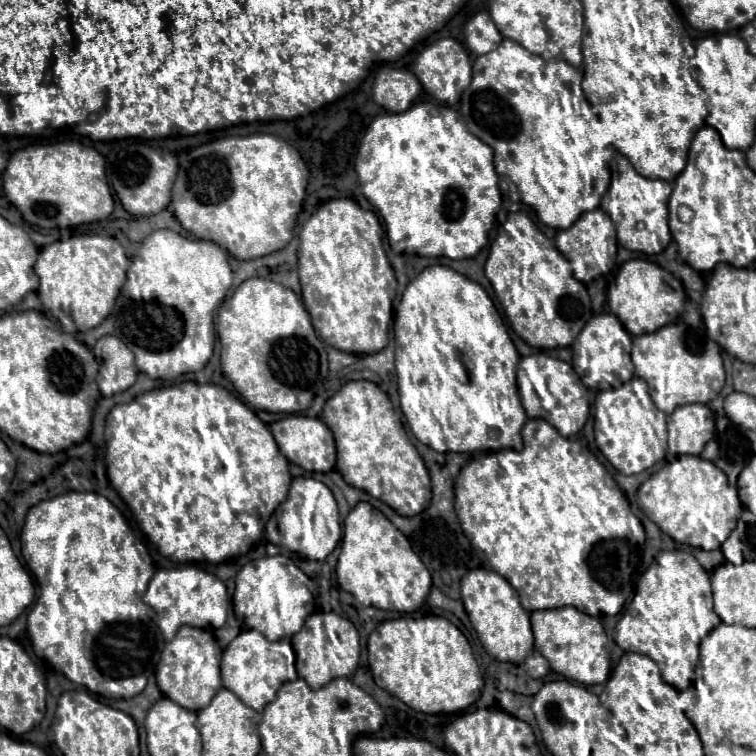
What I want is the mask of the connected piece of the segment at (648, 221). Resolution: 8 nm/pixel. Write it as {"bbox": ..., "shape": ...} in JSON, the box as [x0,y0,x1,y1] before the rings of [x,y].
{"bbox":[601,153,671,255],"shape":[[[619,153],[615,161],[617,173],[609,185],[609,191],[601,199],[601,209],[613,219],[617,227],[617,239],[625,249],[641,251],[647,255],[661,253],[671,241],[671,233],[667,227],[667,199],[671,197],[671,183],[641,177]]]}

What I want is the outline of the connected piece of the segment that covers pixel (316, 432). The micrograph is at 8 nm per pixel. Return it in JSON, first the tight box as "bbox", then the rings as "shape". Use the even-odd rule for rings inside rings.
{"bbox":[269,415,336,473],"shape":[[[289,415],[283,417],[275,423],[269,425],[279,451],[295,465],[303,467],[305,471],[317,471],[317,473],[327,473],[336,464],[336,447],[333,435],[329,427],[321,419],[311,419],[305,415]]]}

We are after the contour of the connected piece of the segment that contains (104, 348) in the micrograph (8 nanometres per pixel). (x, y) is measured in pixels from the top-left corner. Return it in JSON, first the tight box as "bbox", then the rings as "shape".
{"bbox":[93,335,137,397],"shape":[[[115,335],[101,337],[93,347],[93,353],[99,361],[97,385],[103,397],[121,393],[135,383],[137,379],[135,357],[119,337]]]}

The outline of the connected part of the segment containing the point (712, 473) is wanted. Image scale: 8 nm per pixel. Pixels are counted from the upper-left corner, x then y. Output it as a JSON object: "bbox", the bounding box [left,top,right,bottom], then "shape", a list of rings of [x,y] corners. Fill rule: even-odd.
{"bbox":[637,455,743,551],"shape":[[[681,455],[653,473],[639,487],[637,505],[673,541],[705,551],[719,549],[743,513],[743,505],[737,501],[737,489],[727,483],[727,475],[711,461],[693,455]]]}

